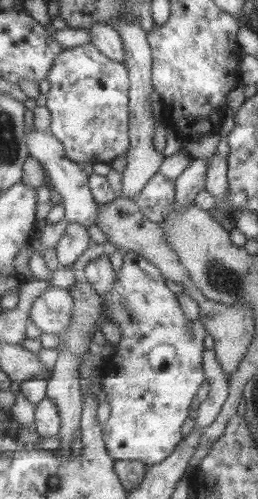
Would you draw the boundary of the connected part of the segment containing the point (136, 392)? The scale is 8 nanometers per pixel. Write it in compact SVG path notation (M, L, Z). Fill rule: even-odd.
M128 251L124 266L117 275L114 290L102 294L103 305L108 307L108 319L117 324L122 333L121 341L115 346L115 353L112 354L112 363L116 367L110 369L110 373L103 377L102 388L111 406L111 413L104 428L105 443L110 456L115 460L142 461L147 467L152 467L170 458L177 448L178 441L182 439L180 425L184 423L190 411L190 401L194 399L198 385L204 381L204 365L200 365L200 359L203 356L202 339L206 337L206 330L200 320L190 321L184 316L176 294L168 287L168 278L162 274L162 269L146 256ZM162 343L173 346L175 355L167 366L156 369L150 363L150 353L154 347L160 347Z

